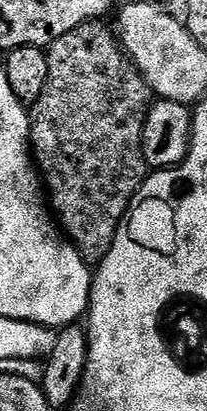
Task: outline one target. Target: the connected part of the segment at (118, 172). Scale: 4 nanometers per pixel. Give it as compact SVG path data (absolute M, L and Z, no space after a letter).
M100 20L75 27L48 46L49 74L43 95L29 113L31 156L43 178L55 220L86 262L99 263L111 251L133 196L151 170L143 159L143 123L155 94L125 55L114 30Z

